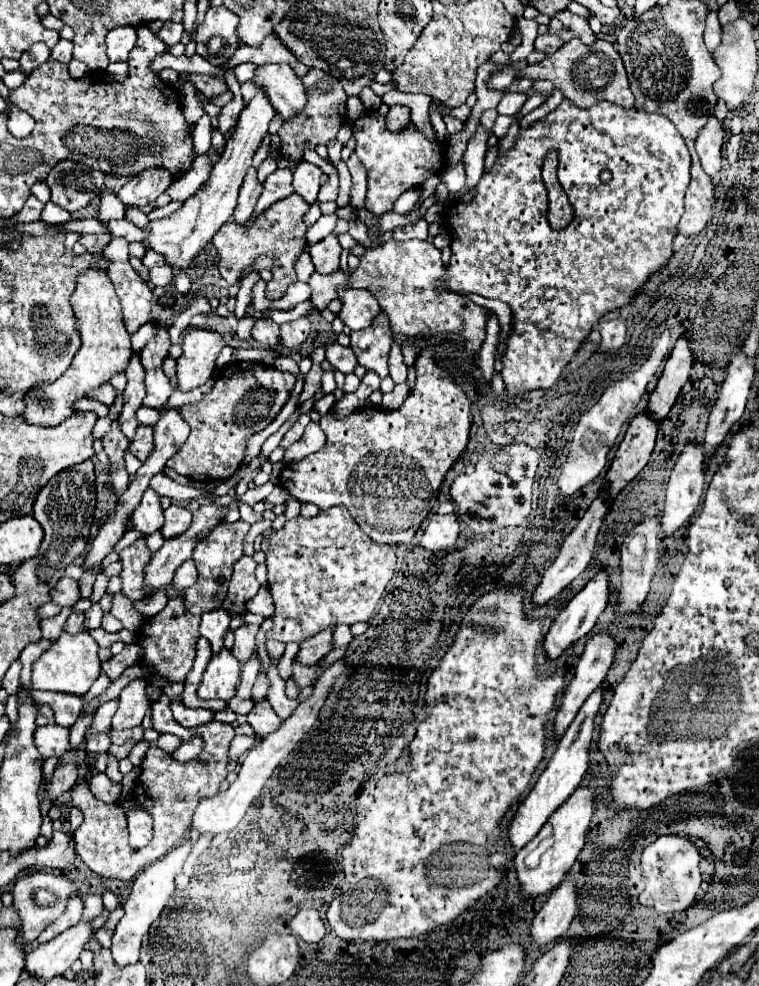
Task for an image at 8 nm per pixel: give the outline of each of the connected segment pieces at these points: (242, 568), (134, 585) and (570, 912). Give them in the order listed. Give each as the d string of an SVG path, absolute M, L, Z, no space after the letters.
M242 557L236 565L234 565L234 573L232 573L232 581L226 593L226 601L224 601L224 611L228 611L228 615L244 615L246 603L258 593L260 583L254 577L256 571L256 561L254 557Z
M136 539L130 547L120 551L122 563L122 595L132 601L142 599L144 595L144 567L150 561L150 551L146 547L146 539Z
M566 875L560 887L548 895L546 903L530 923L530 937L538 949L544 949L558 937L564 937L576 915L576 897L578 893L574 879Z

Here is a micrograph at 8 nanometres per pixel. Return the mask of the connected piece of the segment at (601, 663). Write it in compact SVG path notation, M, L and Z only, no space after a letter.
M596 633L588 641L588 645L586 645L576 669L574 669L574 675L572 675L572 679L570 679L564 695L562 695L562 703L560 703L560 709L558 709L556 719L554 719L554 739L556 741L566 733L566 729L570 727L572 719L576 717L576 713L580 711L584 701L590 697L590 693L594 693L602 685L602 681L606 679L606 673L614 661L614 653L616 653L616 641L608 633Z

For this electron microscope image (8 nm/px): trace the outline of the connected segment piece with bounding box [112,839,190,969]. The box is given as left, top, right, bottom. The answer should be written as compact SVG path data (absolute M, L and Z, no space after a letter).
M184 839L184 843L178 849L172 849L168 855L164 855L160 861L154 861L152 865L148 865L144 871L140 871L140 875L134 879L132 883L132 893L128 895L124 907L124 917L120 919L114 937L112 937L112 959L114 963L122 969L126 965L134 965L138 963L140 957L140 947L142 947L142 939L148 933L150 925L160 917L160 913L166 907L168 897L174 891L174 877L178 875L178 871L182 871L182 861L186 861L186 853L190 853L190 839Z

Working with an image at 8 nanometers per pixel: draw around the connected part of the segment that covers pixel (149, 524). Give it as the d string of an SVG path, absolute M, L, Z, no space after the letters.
M148 489L144 493L132 519L134 519L134 529L142 531L146 535L152 535L154 531L158 531L162 527L164 513L160 509L160 495L154 489Z

